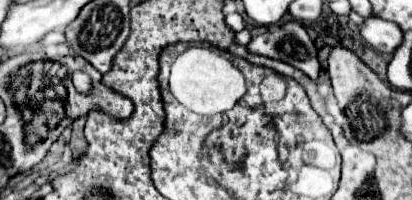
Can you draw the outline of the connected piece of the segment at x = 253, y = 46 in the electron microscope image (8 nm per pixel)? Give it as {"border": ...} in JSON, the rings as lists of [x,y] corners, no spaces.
{"border":[[[287,21],[281,27],[275,27],[267,33],[253,37],[249,43],[249,49],[259,55],[287,61],[295,69],[301,69],[311,79],[317,79],[321,73],[317,47],[313,45],[303,25],[297,21]]]}

